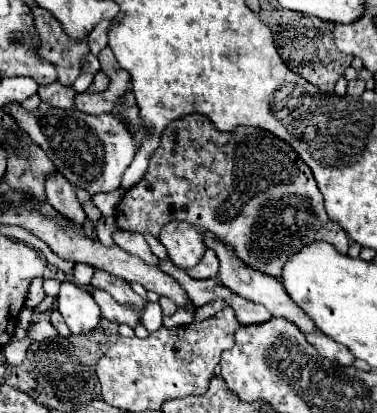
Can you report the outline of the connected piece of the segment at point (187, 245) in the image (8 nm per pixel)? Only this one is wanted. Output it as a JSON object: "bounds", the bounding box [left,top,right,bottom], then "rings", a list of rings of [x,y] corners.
{"bounds":[158,221,206,269],"rings":[[[172,221],[172,223],[164,225],[158,239],[168,249],[170,261],[180,269],[194,267],[196,263],[200,263],[202,255],[206,253],[204,233],[184,221],[182,223]]]}

